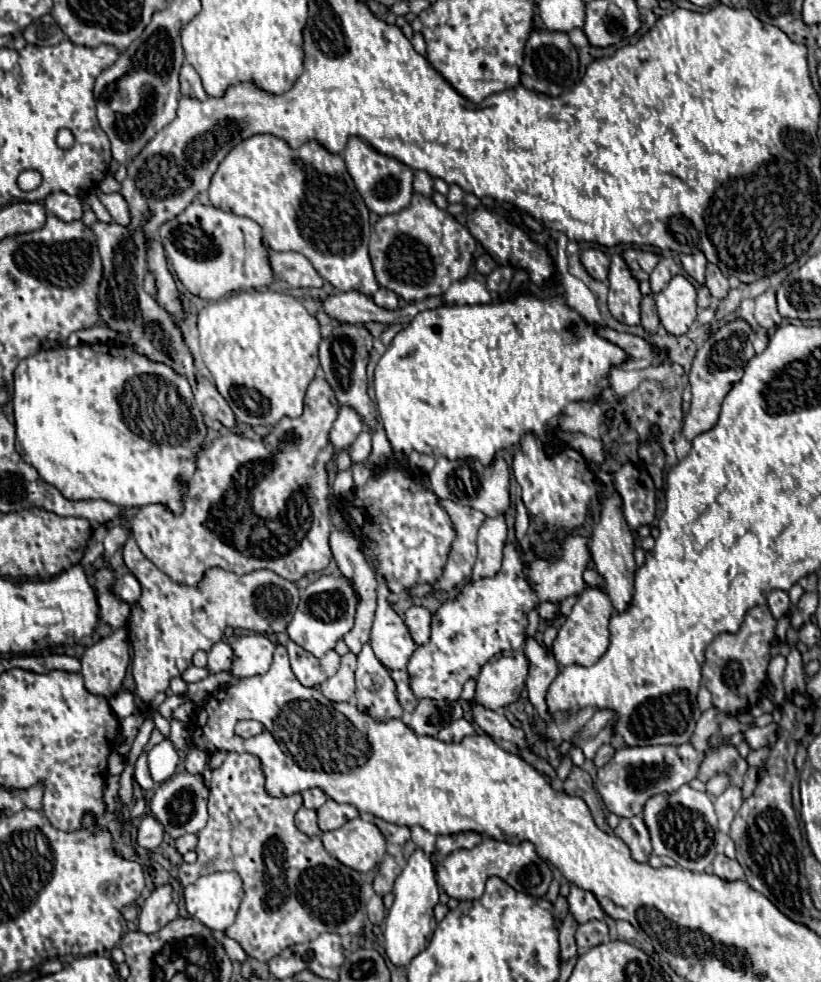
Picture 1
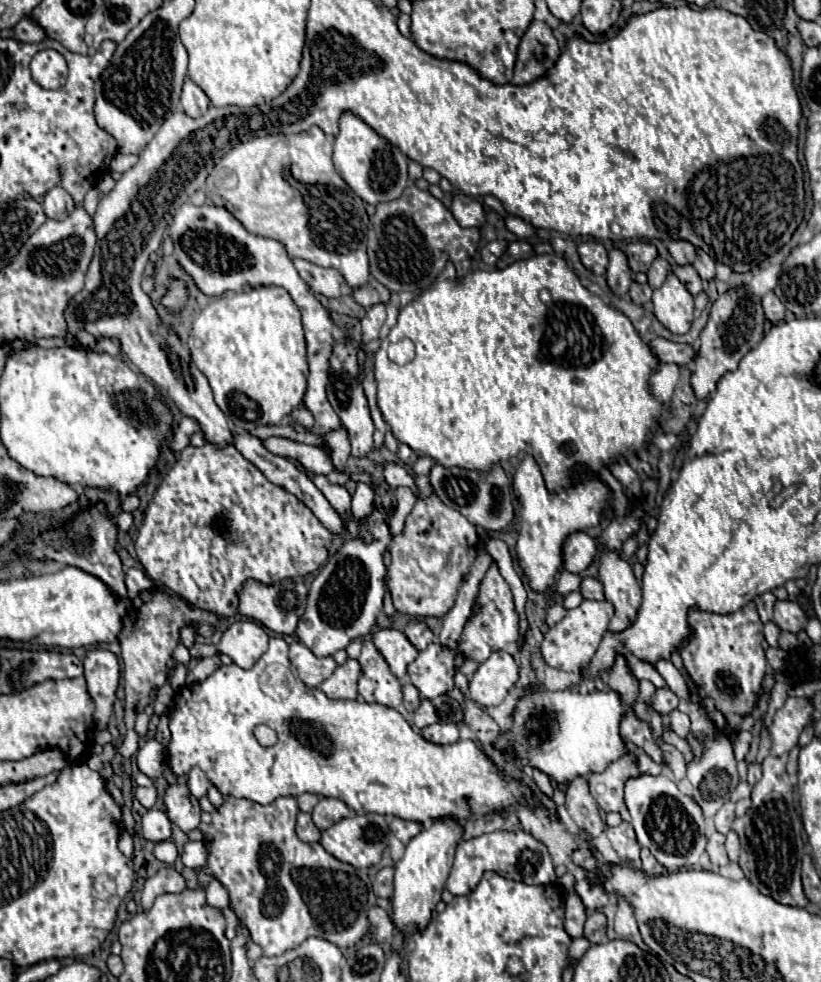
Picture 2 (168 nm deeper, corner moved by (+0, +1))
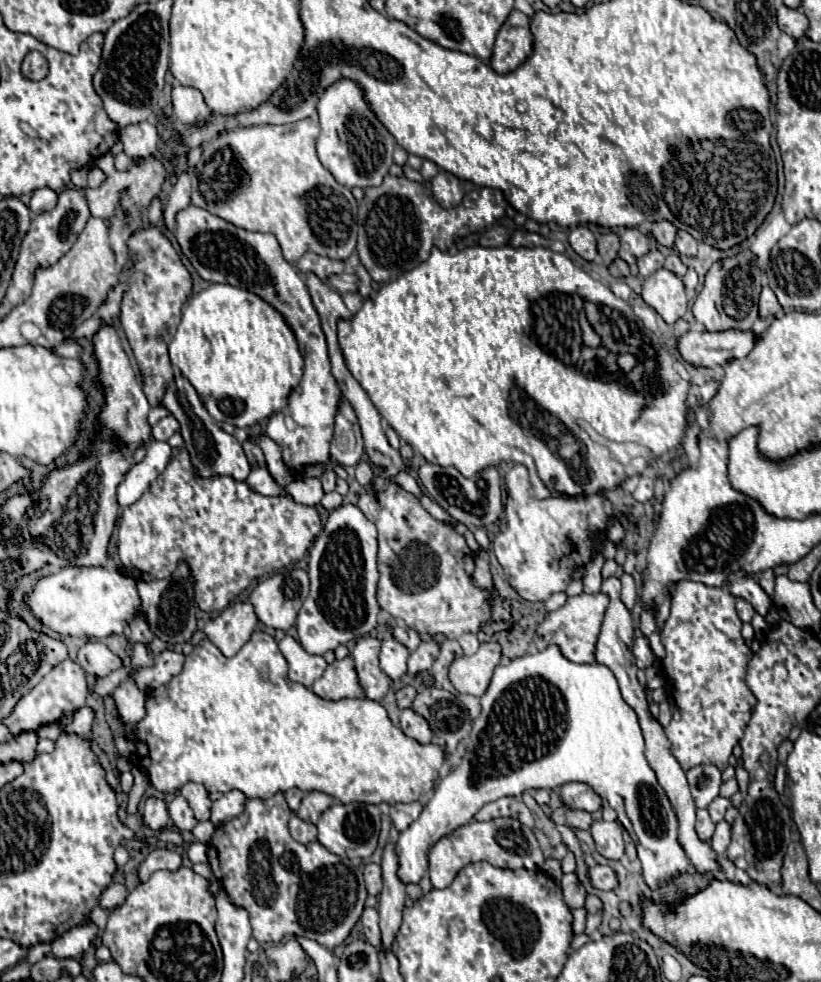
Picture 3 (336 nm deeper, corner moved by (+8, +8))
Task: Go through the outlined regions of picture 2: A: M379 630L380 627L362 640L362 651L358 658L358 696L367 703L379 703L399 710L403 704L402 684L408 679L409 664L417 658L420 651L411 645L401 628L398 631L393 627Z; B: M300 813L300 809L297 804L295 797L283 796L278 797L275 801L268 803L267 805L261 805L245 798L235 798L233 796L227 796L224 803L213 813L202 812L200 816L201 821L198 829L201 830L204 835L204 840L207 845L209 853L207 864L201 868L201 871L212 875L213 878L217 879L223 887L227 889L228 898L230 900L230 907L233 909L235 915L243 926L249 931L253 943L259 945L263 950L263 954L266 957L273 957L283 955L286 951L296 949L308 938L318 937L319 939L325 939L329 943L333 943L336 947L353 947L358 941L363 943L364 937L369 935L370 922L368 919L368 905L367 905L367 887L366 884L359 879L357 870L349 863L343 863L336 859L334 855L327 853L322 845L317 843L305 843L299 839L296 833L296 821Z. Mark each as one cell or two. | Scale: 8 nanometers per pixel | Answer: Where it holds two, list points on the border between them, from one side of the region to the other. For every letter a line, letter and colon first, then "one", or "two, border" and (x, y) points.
A: two, border (371, 636), (372, 643), (388, 664), (389, 669), (403, 681)
B: one

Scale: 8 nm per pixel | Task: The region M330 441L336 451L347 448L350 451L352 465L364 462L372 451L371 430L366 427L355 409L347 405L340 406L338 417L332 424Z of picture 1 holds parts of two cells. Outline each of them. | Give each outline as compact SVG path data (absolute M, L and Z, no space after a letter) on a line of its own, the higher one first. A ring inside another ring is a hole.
M347 405L340 406L338 417L332 424L329 434L331 444L336 451L342 450L342 448L349 449L351 444L354 444L357 435L364 431L365 427L366 423L360 419L355 409Z
M365 427L364 431L361 431L361 433L357 435L354 444L351 444L348 450L350 451L352 465L367 460L372 451L371 430Z

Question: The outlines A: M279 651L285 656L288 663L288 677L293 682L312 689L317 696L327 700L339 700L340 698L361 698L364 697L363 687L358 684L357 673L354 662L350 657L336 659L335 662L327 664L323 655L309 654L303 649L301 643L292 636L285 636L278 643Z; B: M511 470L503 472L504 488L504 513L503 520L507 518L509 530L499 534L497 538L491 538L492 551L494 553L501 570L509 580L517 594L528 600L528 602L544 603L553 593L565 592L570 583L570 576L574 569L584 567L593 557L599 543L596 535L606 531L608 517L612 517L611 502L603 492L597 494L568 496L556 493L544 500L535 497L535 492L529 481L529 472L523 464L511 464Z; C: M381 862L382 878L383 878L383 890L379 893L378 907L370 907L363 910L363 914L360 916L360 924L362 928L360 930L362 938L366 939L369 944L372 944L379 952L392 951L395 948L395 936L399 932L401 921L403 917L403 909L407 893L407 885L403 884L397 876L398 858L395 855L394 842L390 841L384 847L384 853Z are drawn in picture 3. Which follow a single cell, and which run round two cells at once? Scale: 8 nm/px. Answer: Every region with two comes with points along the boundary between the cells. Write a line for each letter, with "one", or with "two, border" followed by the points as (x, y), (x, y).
A: two, border (328, 664), (311, 685), (312, 688)
B: one
C: two, border (376, 908), (380, 932), (379, 949)

